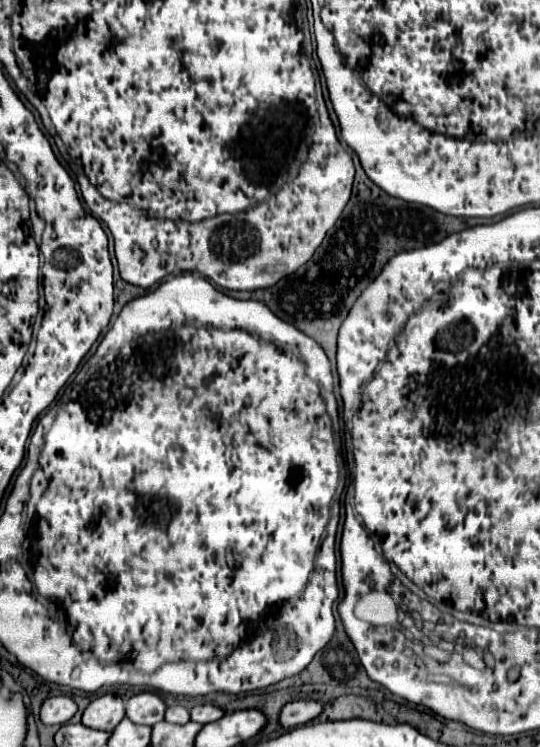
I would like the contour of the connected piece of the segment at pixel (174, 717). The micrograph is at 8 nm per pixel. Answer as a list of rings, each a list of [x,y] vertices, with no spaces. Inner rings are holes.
[[[179,705],[167,707],[165,721],[169,721],[169,723],[187,723],[187,721],[189,721],[189,709],[179,707]]]

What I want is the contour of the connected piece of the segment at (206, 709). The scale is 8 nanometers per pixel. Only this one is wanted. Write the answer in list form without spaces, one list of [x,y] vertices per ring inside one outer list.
[[[197,705],[191,709],[191,721],[197,721],[197,723],[209,723],[209,721],[217,721],[225,715],[223,709],[215,707],[215,705]]]

